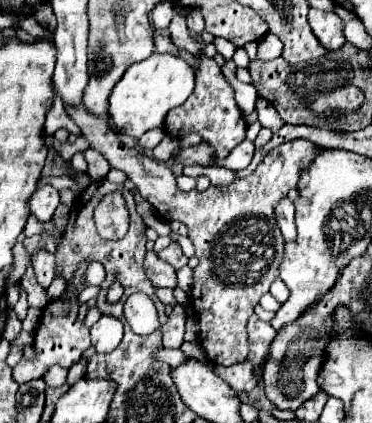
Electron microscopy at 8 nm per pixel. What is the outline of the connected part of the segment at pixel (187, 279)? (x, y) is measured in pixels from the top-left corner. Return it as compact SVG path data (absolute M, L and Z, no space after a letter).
M188 266L177 271L178 287L189 292L193 285L193 270Z

